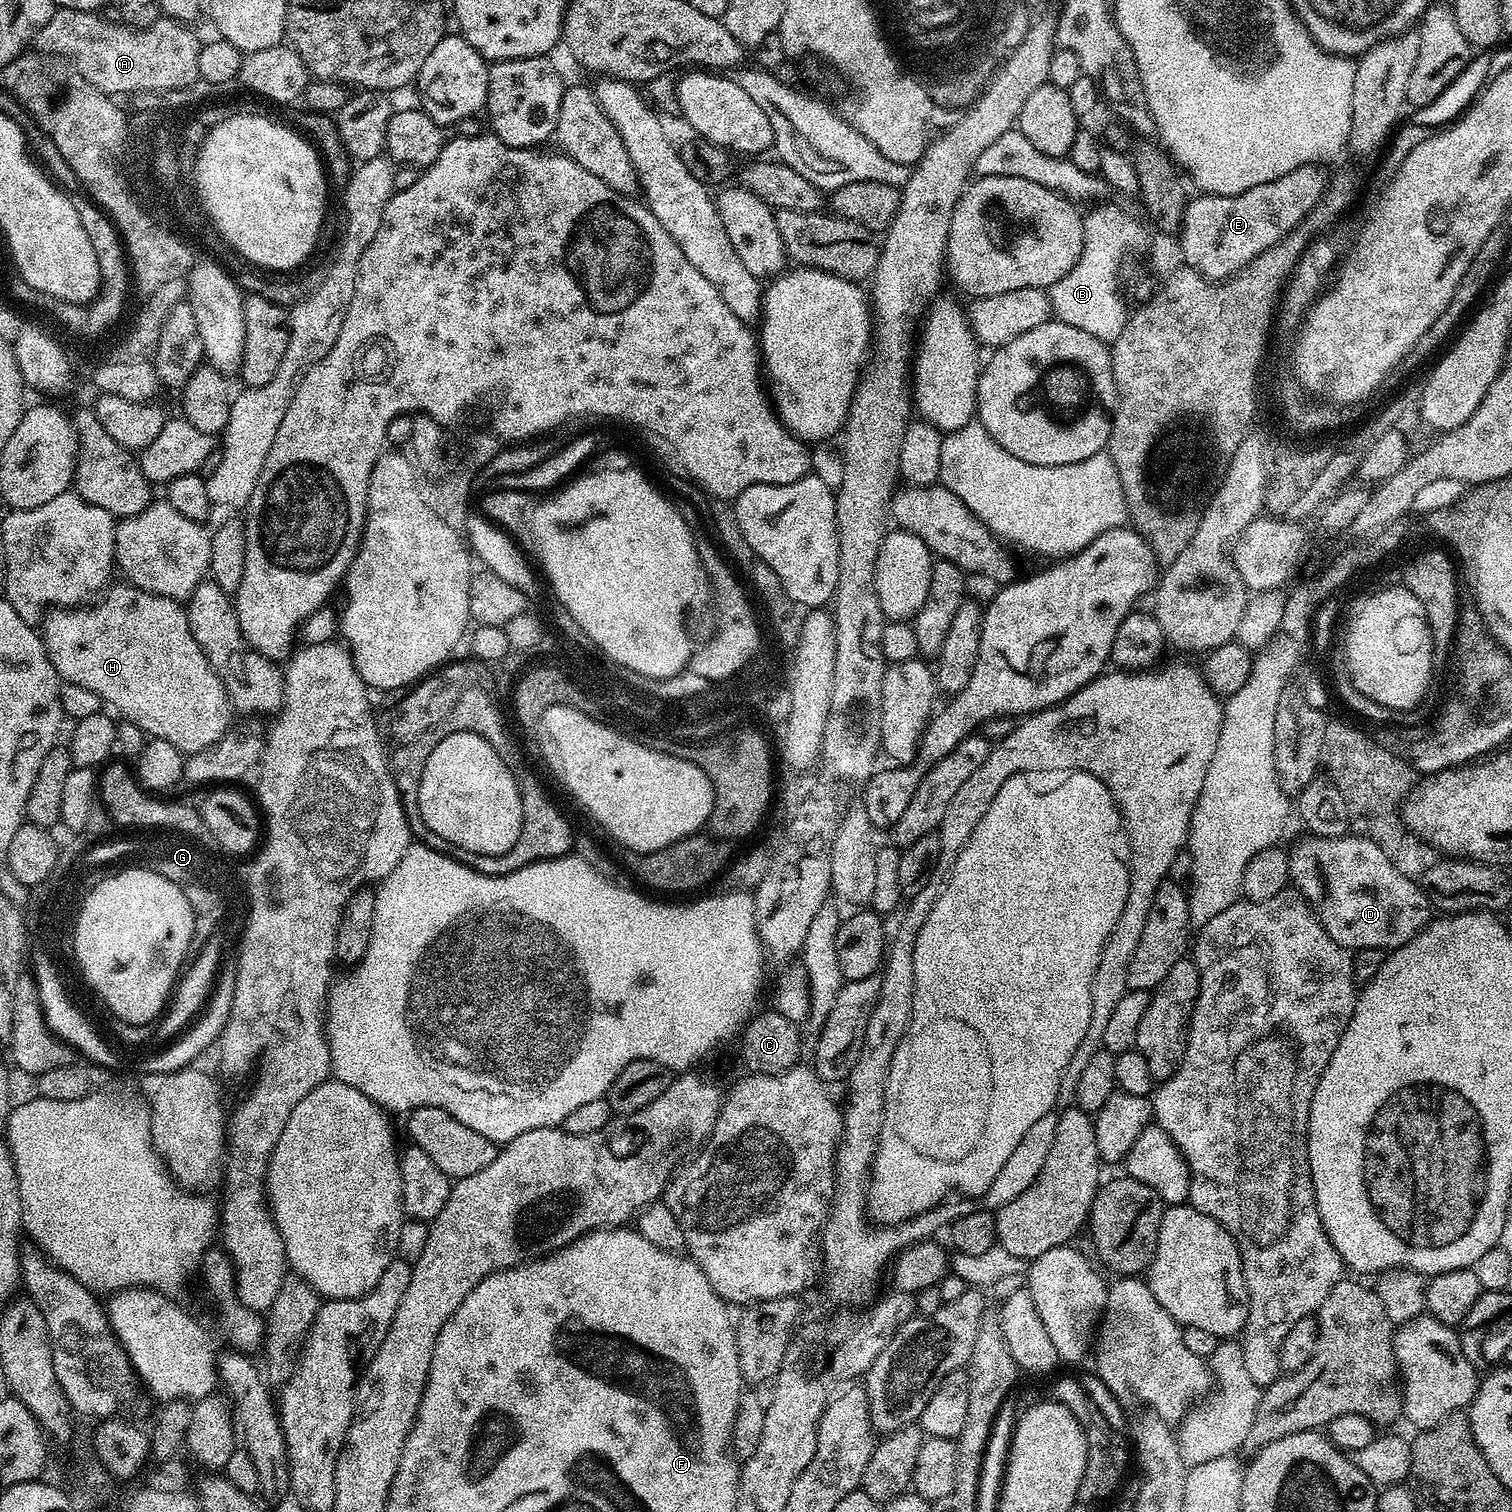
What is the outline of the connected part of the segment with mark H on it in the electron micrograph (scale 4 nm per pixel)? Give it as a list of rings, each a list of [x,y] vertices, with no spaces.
[[[125,582],[125,584],[118,585],[117,588],[115,586],[109,587],[99,599],[89,603],[87,606],[51,609],[42,621],[42,639],[48,651],[50,662],[54,666],[56,673],[60,675],[63,683],[83,686],[86,690],[94,690],[94,694],[98,694],[98,698],[105,705],[112,704],[113,710],[111,709],[111,711],[113,713],[121,712],[122,715],[120,716],[125,721],[133,723],[134,726],[140,727],[145,737],[161,740],[162,742],[170,742],[170,746],[177,748],[181,754],[191,754],[214,746],[233,727],[232,716],[234,717],[234,709],[232,701],[228,699],[228,692],[222,686],[216,671],[210,666],[202,646],[198,646],[198,642],[190,630],[190,622],[188,621],[185,605],[179,600],[171,600],[165,596],[150,594],[146,590]]]

